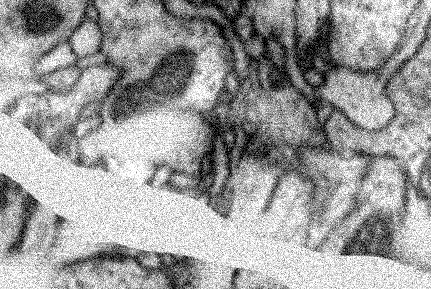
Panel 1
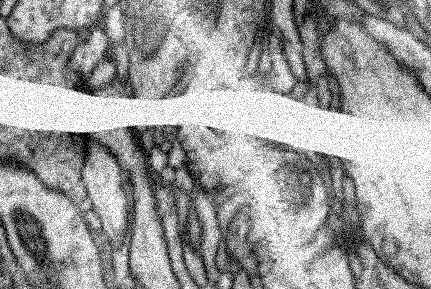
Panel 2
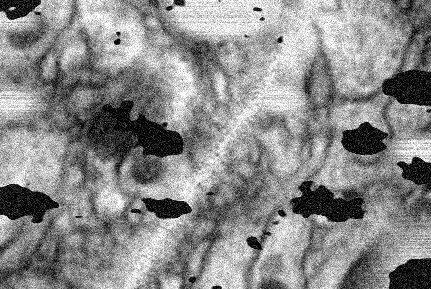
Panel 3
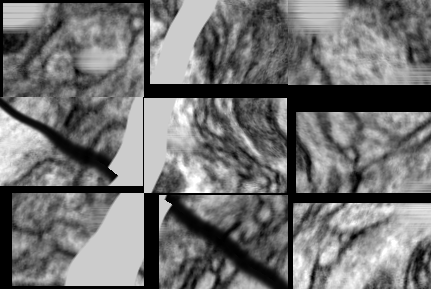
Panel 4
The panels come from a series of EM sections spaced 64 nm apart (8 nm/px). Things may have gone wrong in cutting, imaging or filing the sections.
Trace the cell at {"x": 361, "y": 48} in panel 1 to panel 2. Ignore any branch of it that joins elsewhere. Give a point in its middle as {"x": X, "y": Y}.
{"x": 73, "y": 3}

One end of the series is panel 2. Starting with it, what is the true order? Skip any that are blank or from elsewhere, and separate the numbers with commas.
2, 4, 3, 1

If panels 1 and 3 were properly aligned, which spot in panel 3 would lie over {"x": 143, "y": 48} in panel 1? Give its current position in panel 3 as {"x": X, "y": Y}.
{"x": 126, "y": 66}

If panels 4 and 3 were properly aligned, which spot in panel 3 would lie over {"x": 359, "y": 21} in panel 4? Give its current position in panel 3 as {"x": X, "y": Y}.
{"x": 366, "y": 13}

